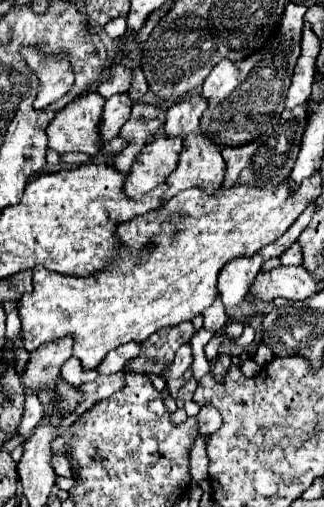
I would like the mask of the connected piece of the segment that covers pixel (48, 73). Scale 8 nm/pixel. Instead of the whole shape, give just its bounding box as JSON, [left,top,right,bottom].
[22,48,74,108]

